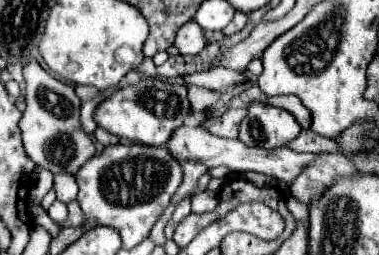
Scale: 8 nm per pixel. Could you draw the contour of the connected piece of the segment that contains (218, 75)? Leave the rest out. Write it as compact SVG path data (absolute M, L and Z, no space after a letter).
M213 67L201 73L193 73L193 75L185 75L183 81L185 85L197 85L197 87L205 87L205 89L213 89L213 91L223 91L229 87L235 87L237 83L245 81L245 73L237 73L225 67Z

